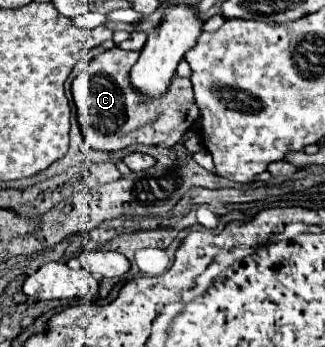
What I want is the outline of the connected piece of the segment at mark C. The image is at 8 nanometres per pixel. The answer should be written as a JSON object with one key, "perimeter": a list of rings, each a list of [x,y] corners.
{"perimeter":[[[113,46],[111,50],[95,56],[89,62],[87,70],[71,82],[71,94],[79,110],[81,132],[93,150],[115,152],[131,144],[173,146],[183,140],[185,132],[189,132],[199,118],[199,108],[195,106],[189,78],[175,74],[167,92],[159,98],[147,100],[141,92],[137,92],[129,80],[129,72],[135,66],[137,58],[139,52]]]}

